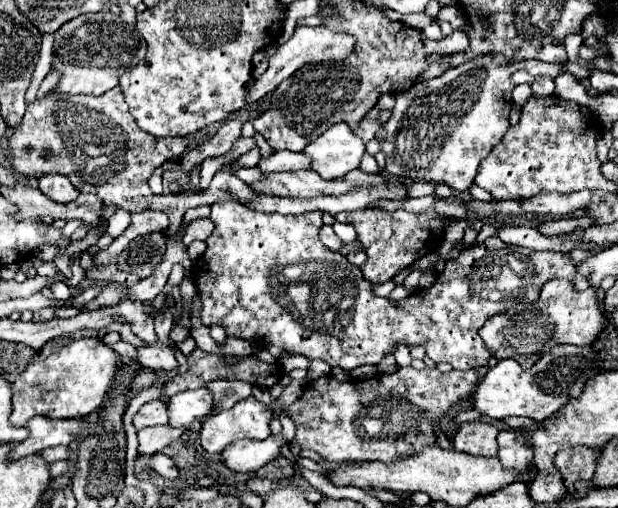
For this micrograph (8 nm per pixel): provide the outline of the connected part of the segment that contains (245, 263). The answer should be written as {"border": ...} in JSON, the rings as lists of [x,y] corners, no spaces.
{"border":[[[215,202],[211,206],[211,220],[215,222],[215,230],[213,234],[207,238],[207,250],[205,254],[195,262],[193,266],[193,280],[197,286],[197,294],[201,298],[201,322],[205,326],[213,326],[219,324],[225,328],[227,336],[231,338],[243,338],[243,340],[253,340],[253,338],[261,338],[265,344],[273,344],[283,348],[289,354],[301,354],[307,358],[321,358],[325,362],[329,362],[331,366],[341,366],[343,370],[355,370],[359,366],[365,364],[379,364],[387,354],[395,352],[397,344],[405,344],[405,346],[423,346],[427,350],[427,356],[433,362],[449,362],[455,370],[471,370],[471,368],[479,368],[485,366],[487,360],[491,358],[491,354],[487,354],[487,346],[483,346],[483,340],[479,338],[479,326],[483,326],[483,322],[499,312],[505,312],[509,306],[513,306],[515,302],[535,302],[535,298],[539,298],[539,290],[541,286],[551,280],[551,278],[563,278],[563,280],[573,280],[575,278],[575,262],[567,258],[567,254],[559,254],[559,252],[537,252],[537,250],[529,250],[523,246],[511,246],[499,240],[499,236],[491,236],[487,238],[481,246],[469,248],[467,252],[463,252],[457,260],[447,262],[445,272],[437,274],[437,282],[429,288],[429,290],[417,290],[413,292],[409,298],[399,300],[399,302],[389,302],[387,298],[379,298],[373,294],[371,282],[367,282],[361,276],[361,270],[357,266],[353,266],[343,254],[339,252],[331,252],[327,250],[321,242],[319,242],[319,226],[323,224],[321,220],[321,212],[313,210],[313,212],[305,212],[305,214],[297,214],[297,216],[283,216],[283,214],[263,214],[263,212],[255,212],[249,210],[247,206],[239,204],[239,202]]]}

